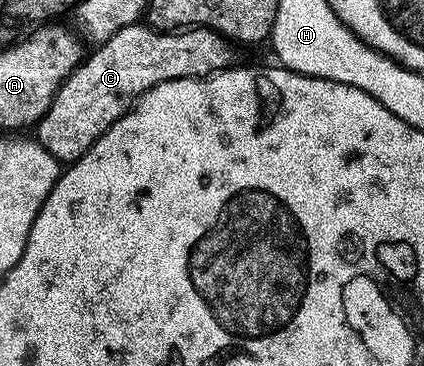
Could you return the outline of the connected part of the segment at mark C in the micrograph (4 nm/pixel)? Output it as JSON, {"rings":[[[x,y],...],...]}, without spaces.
{"rings":[[[139,22],[124,26],[124,30],[116,30],[112,38],[101,41],[95,48],[98,49],[91,56],[89,53],[76,71],[71,72],[70,77],[63,82],[60,90],[52,98],[52,106],[36,125],[38,143],[60,162],[79,160],[123,114],[130,111],[134,101],[148,90],[164,82],[183,80],[189,76],[201,78],[221,72],[222,69],[231,67],[235,63],[233,52],[235,49],[231,41],[221,36],[219,32],[213,32],[211,28],[159,30]]]}

